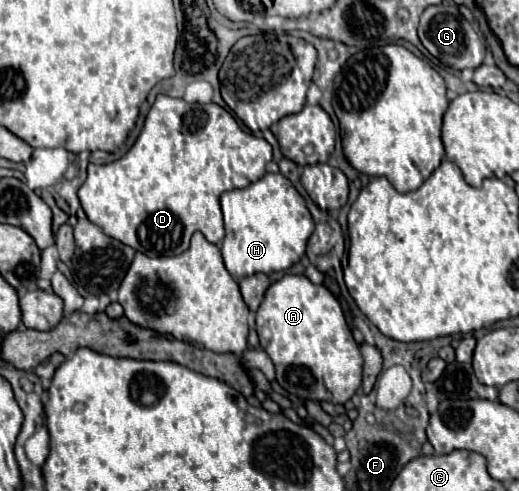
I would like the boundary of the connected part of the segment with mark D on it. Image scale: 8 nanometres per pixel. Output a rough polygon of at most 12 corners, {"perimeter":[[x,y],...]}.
{"perimeter":[[159,94],[133,148],[89,164],[103,232],[175,256],[225,236],[219,196],[271,144],[217,104]]}

